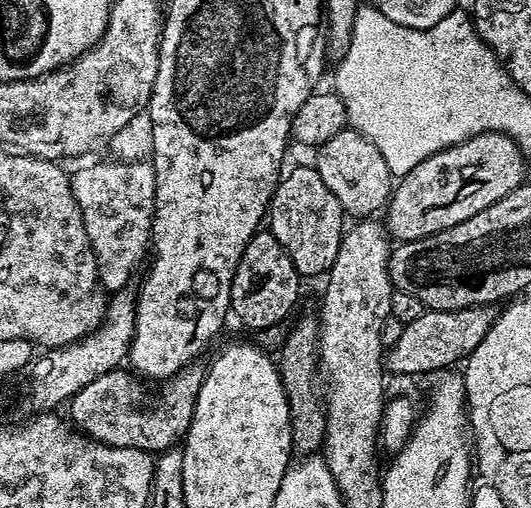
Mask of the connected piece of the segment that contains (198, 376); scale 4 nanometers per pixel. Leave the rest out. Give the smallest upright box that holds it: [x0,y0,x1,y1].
[69,367,206,449]

